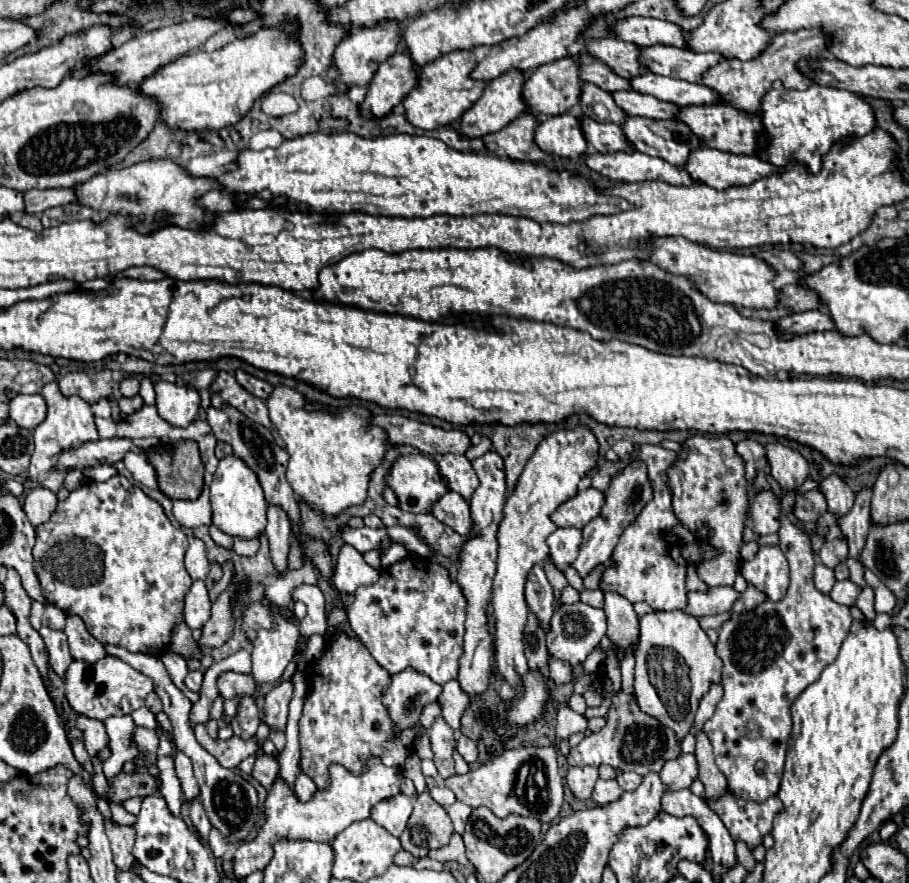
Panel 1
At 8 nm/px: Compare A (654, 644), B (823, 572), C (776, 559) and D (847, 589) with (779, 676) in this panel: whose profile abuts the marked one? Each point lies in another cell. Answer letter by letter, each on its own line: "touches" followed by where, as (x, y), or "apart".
A: touches (721, 662)
B: touches (815, 585)
C: touches (788, 575)
D: touches (838, 602)

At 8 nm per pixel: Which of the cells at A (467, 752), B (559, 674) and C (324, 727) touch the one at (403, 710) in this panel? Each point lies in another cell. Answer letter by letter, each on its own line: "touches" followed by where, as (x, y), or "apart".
A: apart
B: apart
C: touches (390, 712)

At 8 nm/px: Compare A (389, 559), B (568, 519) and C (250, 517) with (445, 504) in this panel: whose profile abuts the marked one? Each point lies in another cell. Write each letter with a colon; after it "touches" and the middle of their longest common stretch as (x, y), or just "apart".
A: apart
B: apart
C: apart

